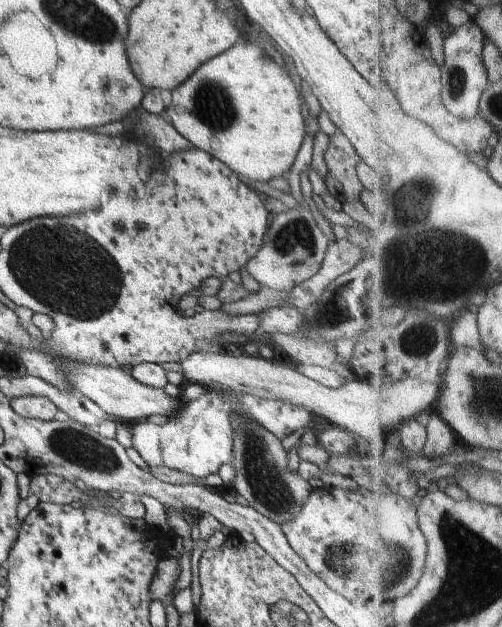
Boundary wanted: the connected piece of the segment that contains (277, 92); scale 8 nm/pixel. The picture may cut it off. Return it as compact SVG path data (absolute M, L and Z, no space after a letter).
M248 39L240 40L199 66L171 93L172 100L165 110L172 121L170 124L196 149L215 156L237 175L246 176L254 182L270 182L278 176L287 176L304 140L306 106L287 70L268 58L258 44Z

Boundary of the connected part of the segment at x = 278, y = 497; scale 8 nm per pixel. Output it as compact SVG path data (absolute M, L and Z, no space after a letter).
M239 409L230 414L230 424L234 432L232 465L235 477L232 485L237 494L244 496L254 510L279 525L298 518L313 487L298 472L288 469L287 452L282 448L282 440L246 414L240 413Z

